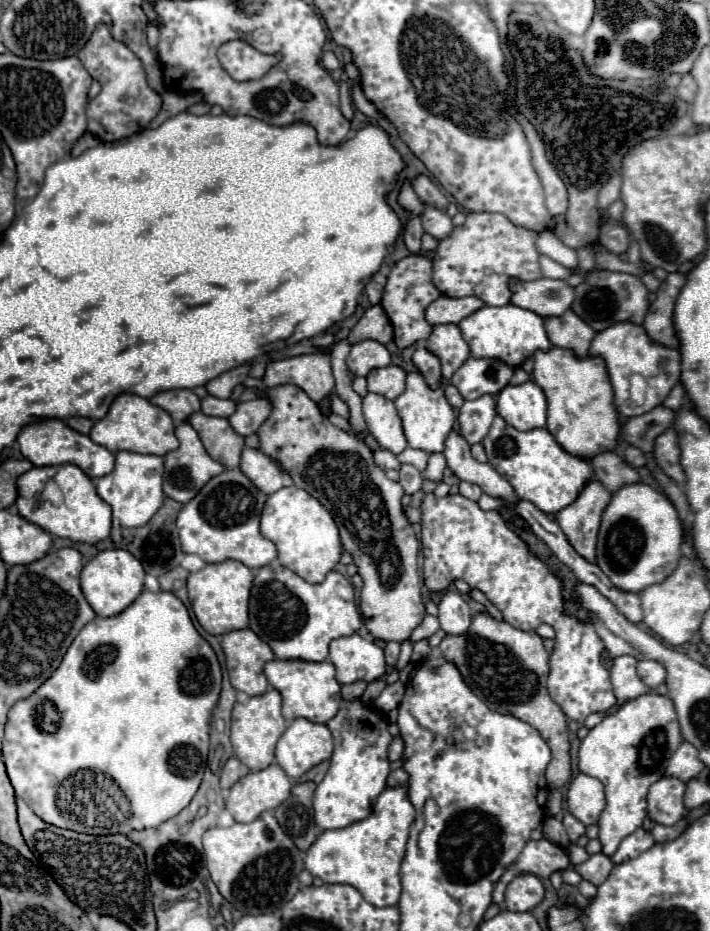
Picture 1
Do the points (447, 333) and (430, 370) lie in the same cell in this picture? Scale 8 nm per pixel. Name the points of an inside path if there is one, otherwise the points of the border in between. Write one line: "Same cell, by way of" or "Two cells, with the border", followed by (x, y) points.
Two cells, with the border (422, 343), (426, 347), (426, 350), (429, 350), (430, 352), (432, 352), (432, 354), (435, 354), (440, 359), (443, 377)

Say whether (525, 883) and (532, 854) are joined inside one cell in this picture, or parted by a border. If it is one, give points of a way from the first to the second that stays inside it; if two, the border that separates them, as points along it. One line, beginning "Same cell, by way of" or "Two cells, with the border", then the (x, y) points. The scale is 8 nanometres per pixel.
Two cells, with the border (504, 908), (506, 888), (516, 876), (530, 873), (544, 881)

